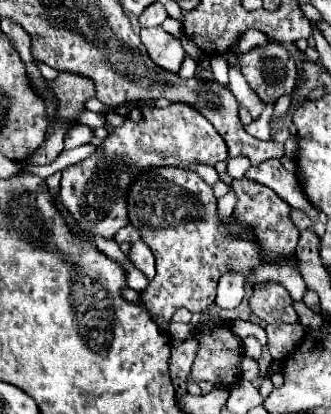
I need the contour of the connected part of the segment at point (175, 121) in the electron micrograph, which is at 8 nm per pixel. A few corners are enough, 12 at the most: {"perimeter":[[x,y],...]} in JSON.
{"perimeter":[[187,104],[135,106],[63,170],[81,232],[113,238],[137,172],[227,160]]}

